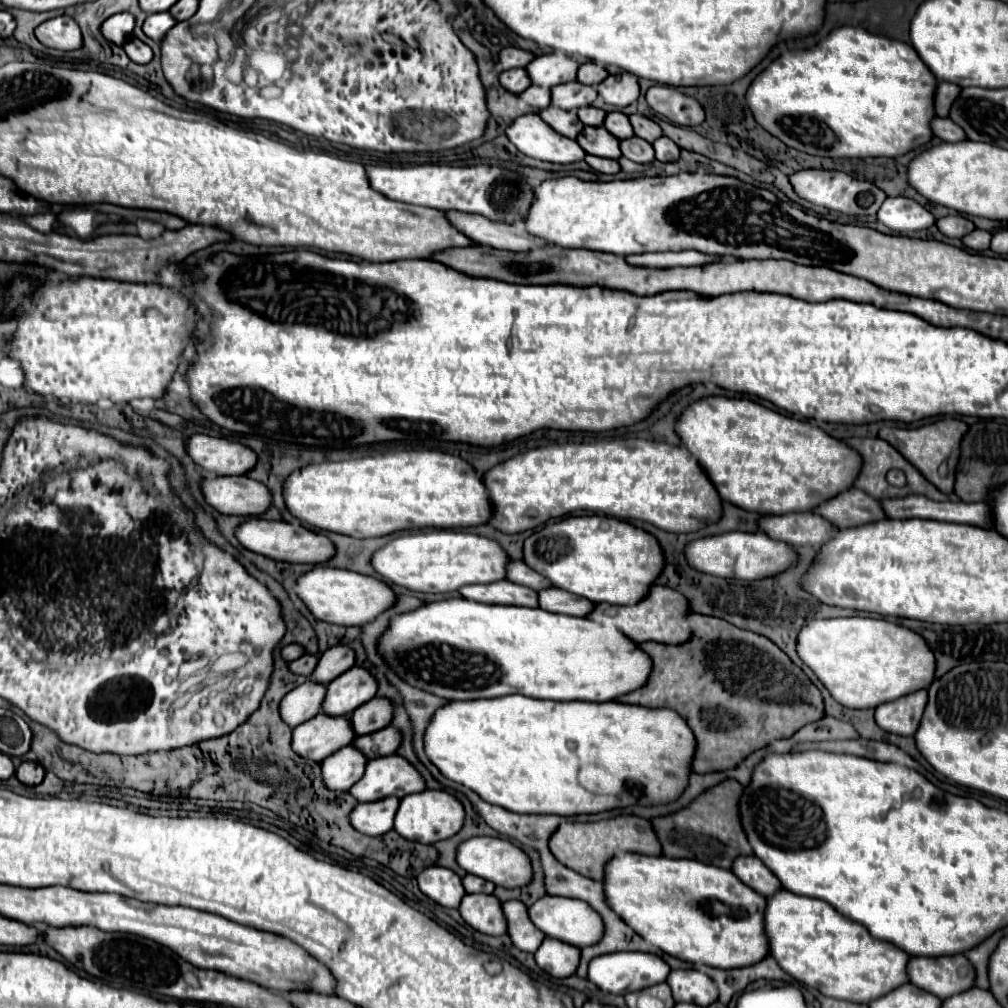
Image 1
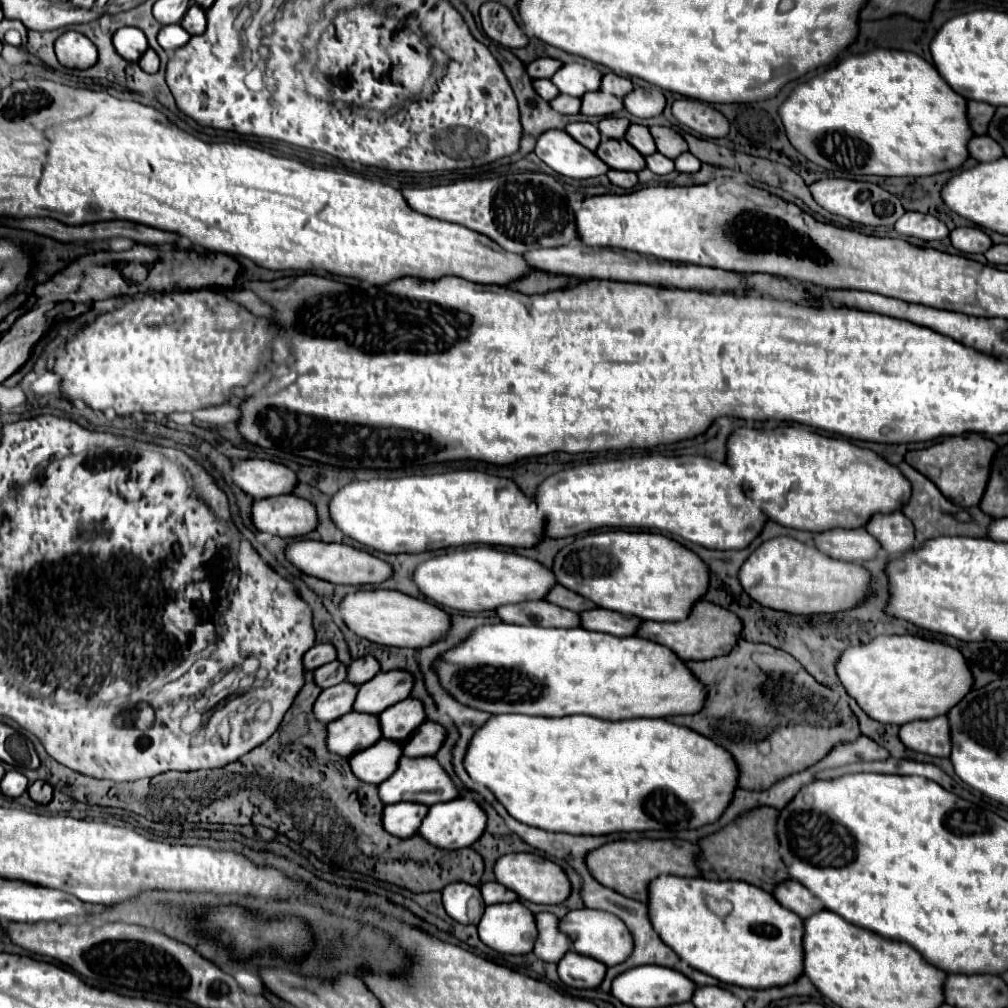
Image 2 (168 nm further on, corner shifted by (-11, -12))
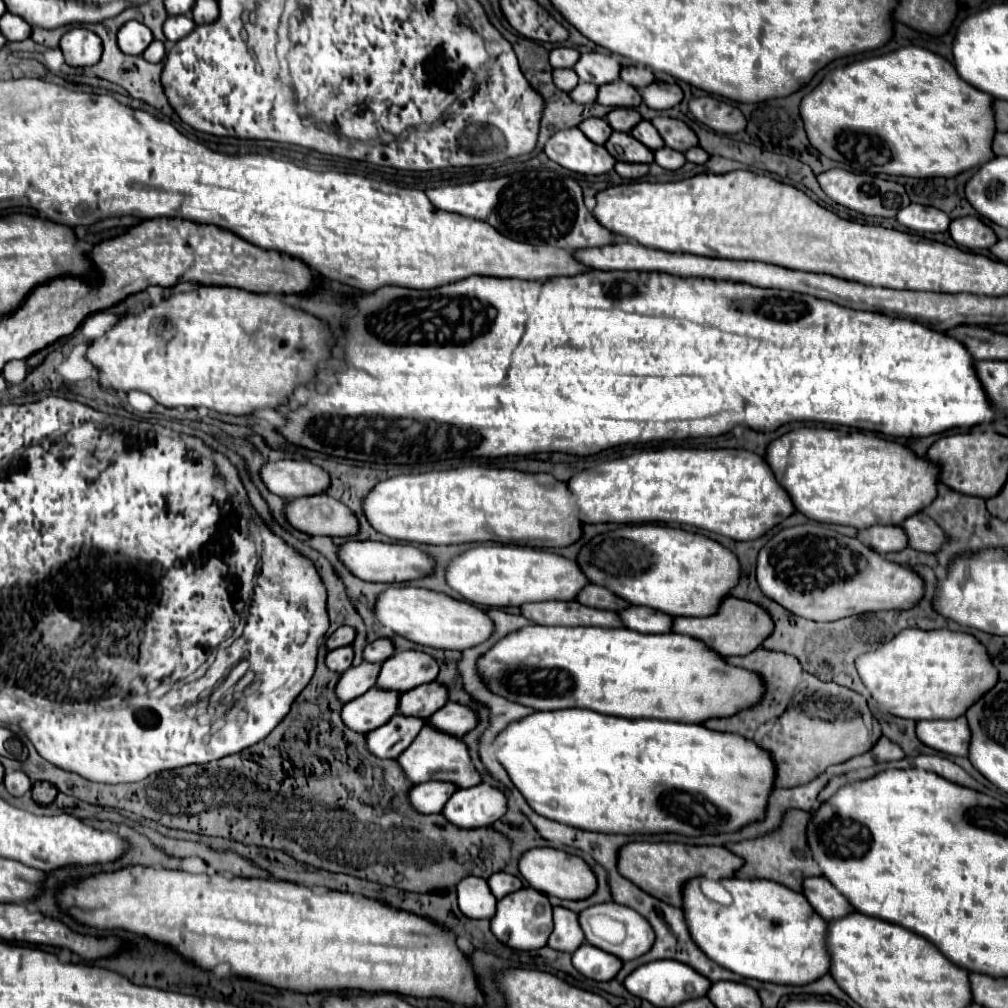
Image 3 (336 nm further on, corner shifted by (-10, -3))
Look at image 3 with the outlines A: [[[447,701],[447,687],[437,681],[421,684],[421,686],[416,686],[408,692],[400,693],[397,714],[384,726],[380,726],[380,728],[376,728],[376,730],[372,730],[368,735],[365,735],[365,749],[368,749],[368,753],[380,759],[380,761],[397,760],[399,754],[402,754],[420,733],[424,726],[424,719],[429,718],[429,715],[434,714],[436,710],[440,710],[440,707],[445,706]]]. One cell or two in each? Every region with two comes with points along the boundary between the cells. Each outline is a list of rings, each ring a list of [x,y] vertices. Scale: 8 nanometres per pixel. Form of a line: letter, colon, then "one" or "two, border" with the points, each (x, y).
A: two, border (397, 713), (402, 716), (419, 717), (423, 720)

